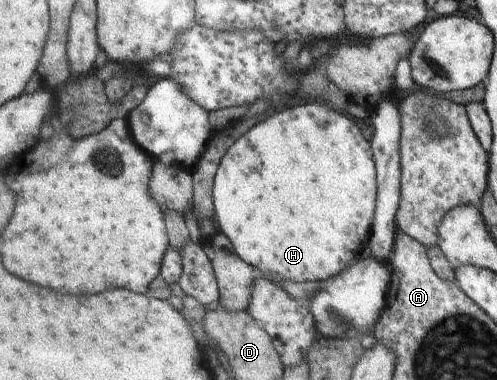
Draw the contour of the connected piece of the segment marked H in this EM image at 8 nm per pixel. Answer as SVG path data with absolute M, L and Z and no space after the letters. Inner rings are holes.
M311 101L303 105L292 106L276 113L270 113L268 119L256 124L238 139L220 162L215 175L215 189L213 200L215 203L215 219L232 243L236 253L251 266L257 267L262 273L268 274L270 279L280 281L325 281L346 270L348 265L358 257L358 254L369 245L372 226L375 222L377 208L377 167L375 164L371 141L366 141L360 127L346 115L334 111L331 103Z

